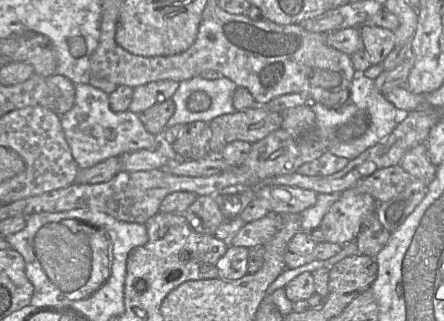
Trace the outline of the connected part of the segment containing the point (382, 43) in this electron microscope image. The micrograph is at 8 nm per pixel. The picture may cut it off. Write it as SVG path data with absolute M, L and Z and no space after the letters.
M363 24L359 29L371 65L382 63L395 47L394 32L370 24Z

